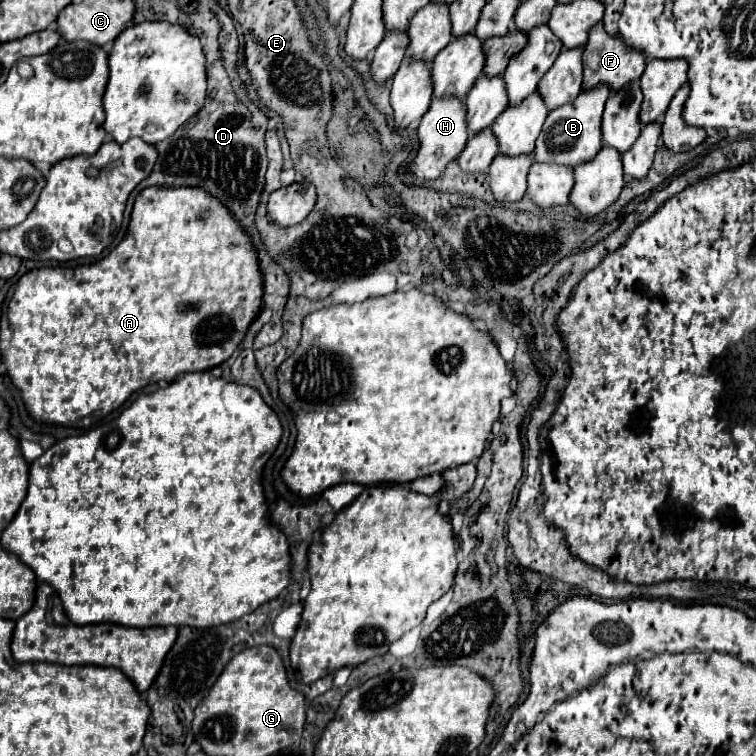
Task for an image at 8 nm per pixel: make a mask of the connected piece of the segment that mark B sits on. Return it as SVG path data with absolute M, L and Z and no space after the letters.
M600 83L594 89L584 89L574 101L550 111L542 133L536 139L536 161L576 167L576 163L592 159L602 147L602 113L608 95L608 85Z

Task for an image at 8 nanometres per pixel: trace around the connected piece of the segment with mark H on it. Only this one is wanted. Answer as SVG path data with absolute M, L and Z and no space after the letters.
M440 97L440 99L432 99L432 105L428 109L428 113L422 117L420 127L418 127L418 139L420 139L420 151L414 159L414 163L410 165L410 173L414 175L416 181L420 179L436 179L440 173L444 173L446 165L458 157L462 153L462 149L466 147L470 133L468 133L468 125L466 125L466 105L464 99L460 97Z

